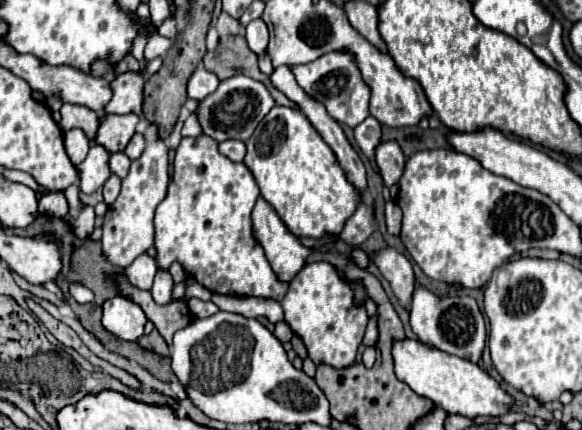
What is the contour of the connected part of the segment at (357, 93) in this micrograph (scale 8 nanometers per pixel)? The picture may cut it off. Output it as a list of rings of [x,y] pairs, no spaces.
[[[337,50],[337,52],[329,52],[319,56],[313,62],[307,64],[291,64],[289,66],[291,72],[295,74],[297,84],[317,102],[323,100],[329,116],[333,116],[339,124],[347,124],[347,126],[357,126],[359,122],[363,122],[369,116],[369,96],[371,90],[365,84],[365,80],[361,78],[361,72],[357,68],[355,56],[347,50]]]

